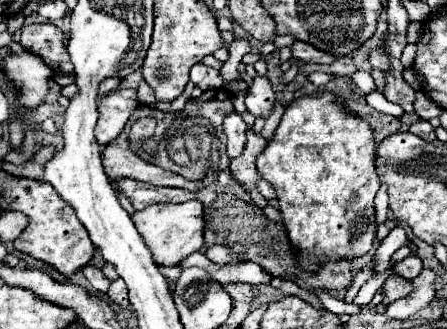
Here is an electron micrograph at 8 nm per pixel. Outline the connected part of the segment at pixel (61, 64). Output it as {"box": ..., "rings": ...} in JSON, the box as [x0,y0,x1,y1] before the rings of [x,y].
{"box":[19,24,73,72],"rings":[[[31,24],[21,30],[19,44],[25,50],[41,56],[53,72],[73,72],[67,54],[67,34],[53,24]]]}

